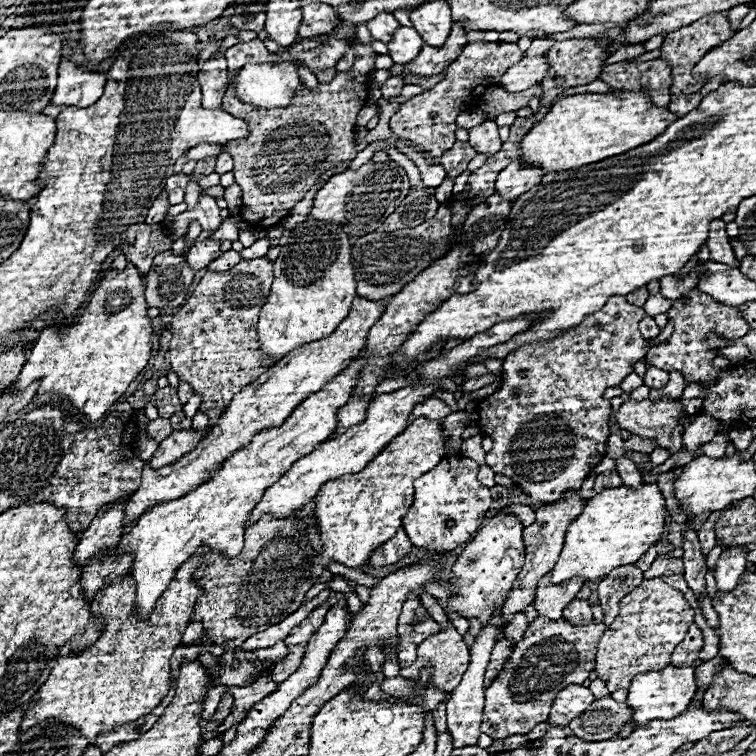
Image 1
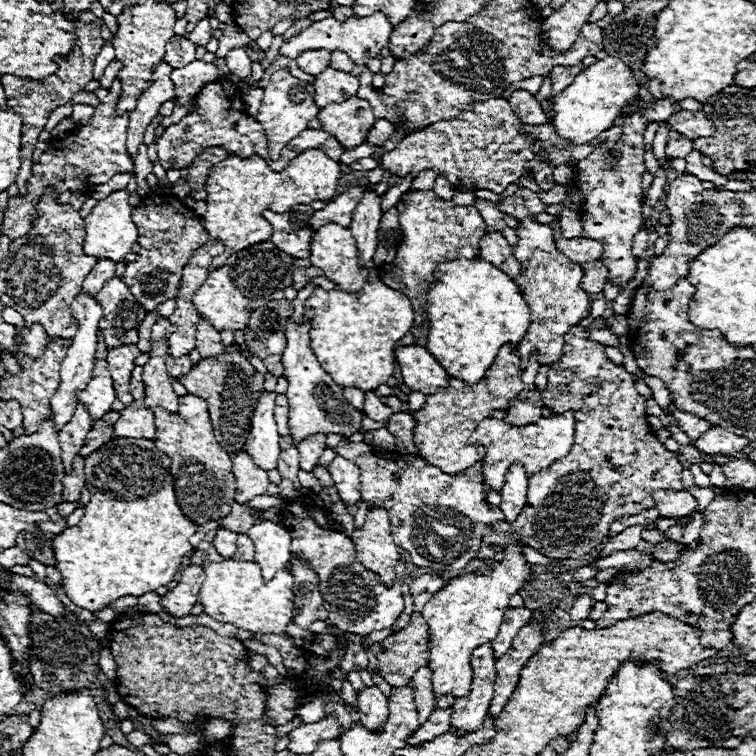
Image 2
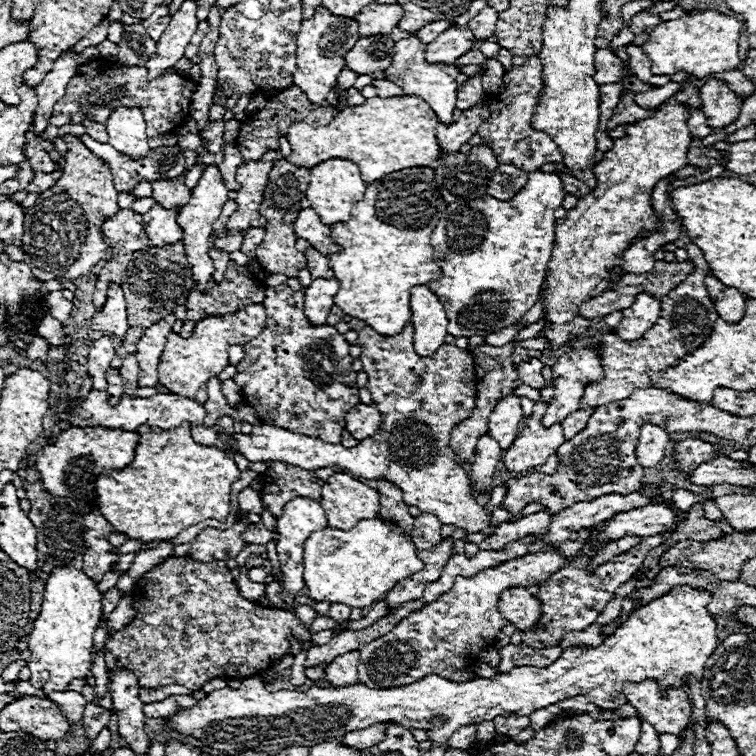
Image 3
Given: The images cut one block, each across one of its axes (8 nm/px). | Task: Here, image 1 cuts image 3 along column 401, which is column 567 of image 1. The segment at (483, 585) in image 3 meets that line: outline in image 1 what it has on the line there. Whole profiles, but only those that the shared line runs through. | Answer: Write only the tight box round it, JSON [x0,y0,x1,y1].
[480,616,606,740]

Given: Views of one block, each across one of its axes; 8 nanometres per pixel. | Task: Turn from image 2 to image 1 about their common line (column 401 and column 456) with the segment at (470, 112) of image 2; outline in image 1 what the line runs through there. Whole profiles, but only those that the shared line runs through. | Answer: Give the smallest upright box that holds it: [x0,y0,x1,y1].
[440,142,478,178]

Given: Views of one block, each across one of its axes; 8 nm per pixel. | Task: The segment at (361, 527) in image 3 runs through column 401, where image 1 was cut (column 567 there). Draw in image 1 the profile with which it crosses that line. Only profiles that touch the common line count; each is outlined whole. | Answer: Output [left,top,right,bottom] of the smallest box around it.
[550,484,666,584]

